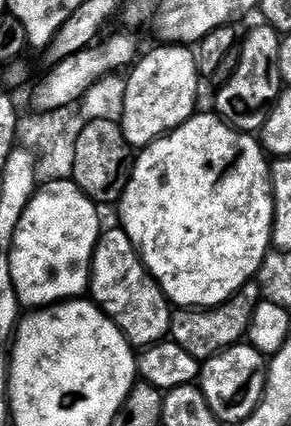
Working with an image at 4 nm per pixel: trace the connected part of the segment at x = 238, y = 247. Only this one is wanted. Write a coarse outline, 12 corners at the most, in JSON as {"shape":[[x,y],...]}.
{"shape":[[198,112],[136,154],[120,228],[177,307],[273,244],[262,142]]}

